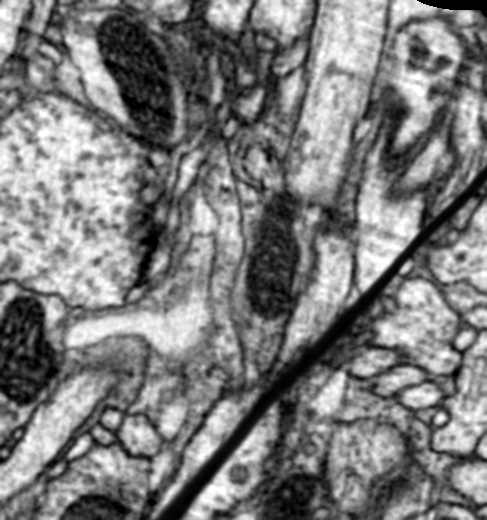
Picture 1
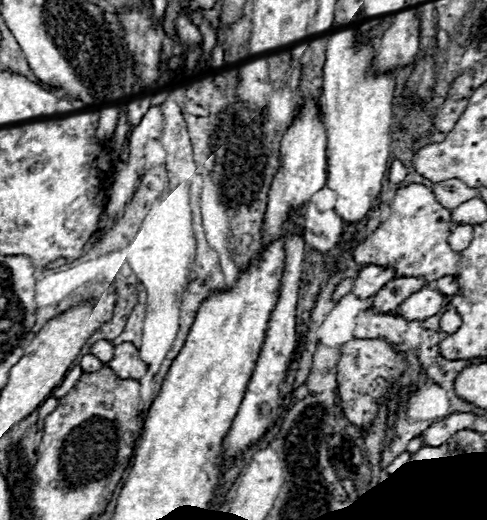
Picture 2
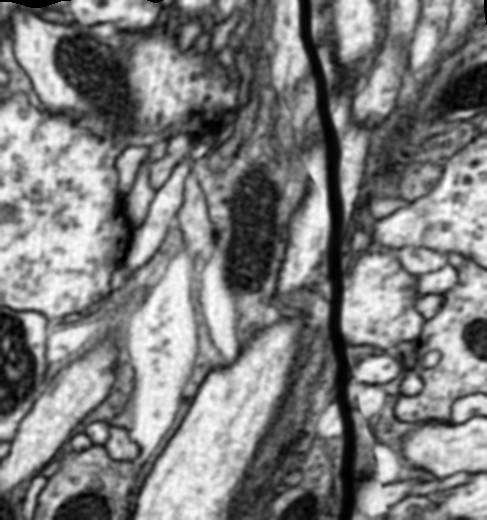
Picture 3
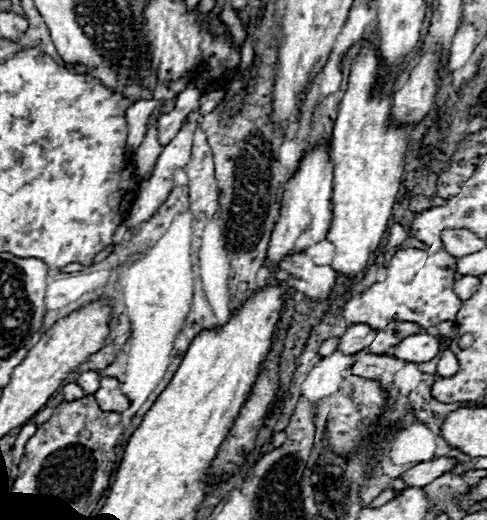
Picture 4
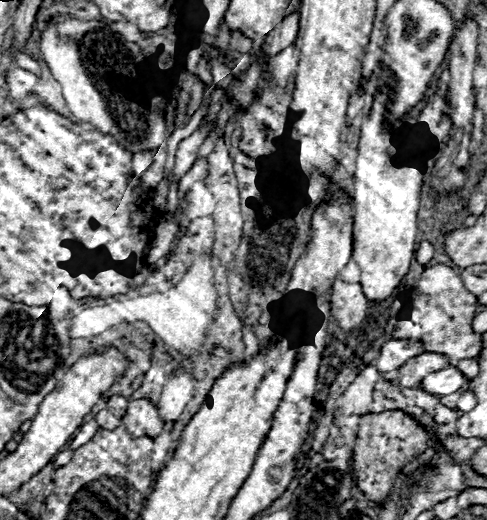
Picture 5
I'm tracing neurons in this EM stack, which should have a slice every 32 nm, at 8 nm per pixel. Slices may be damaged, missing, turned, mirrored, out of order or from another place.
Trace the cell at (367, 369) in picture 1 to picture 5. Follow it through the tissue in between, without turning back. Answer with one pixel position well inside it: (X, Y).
(395, 354)

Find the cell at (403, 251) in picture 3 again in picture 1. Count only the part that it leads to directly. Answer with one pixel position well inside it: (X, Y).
(461, 296)

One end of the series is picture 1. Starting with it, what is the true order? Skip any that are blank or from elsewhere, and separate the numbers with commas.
1, 5, 2, 4, 3

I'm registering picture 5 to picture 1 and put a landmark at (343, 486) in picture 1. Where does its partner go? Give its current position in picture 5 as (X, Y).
(373, 476)

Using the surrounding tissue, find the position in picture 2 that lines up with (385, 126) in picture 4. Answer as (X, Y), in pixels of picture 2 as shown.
(374, 66)

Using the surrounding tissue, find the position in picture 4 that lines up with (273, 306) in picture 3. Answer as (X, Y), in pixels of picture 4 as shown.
(264, 267)

